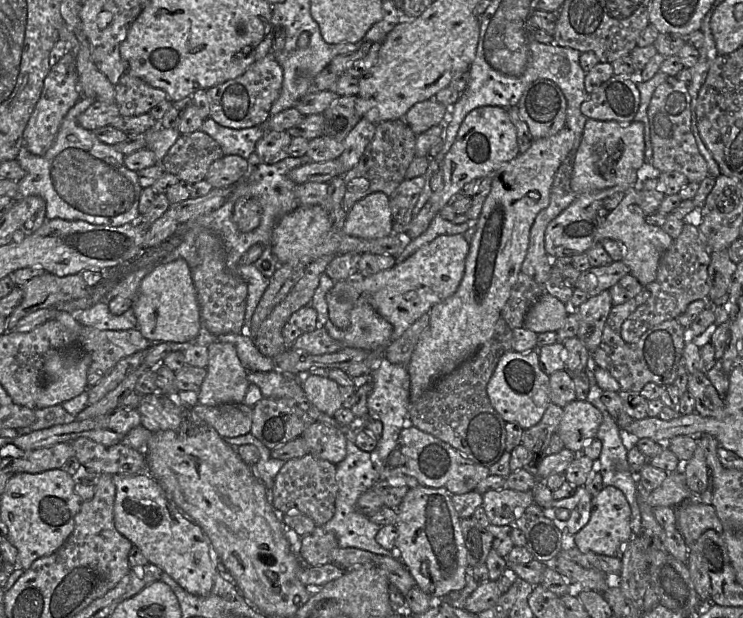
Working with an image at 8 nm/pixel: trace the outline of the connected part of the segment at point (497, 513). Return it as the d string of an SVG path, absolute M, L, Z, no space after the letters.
M503 488L488 491L482 496L485 513L490 523L496 526L513 527L524 510L534 503L531 491L520 492Z

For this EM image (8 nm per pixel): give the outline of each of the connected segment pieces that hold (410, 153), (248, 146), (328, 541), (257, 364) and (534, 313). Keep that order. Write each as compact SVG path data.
M403 119L389 120L377 125L373 139L359 162L343 175L345 194L342 206L348 212L353 205L375 192L390 196L405 179L405 173L415 156L416 135Z
M210 117L203 121L201 131L219 144L224 155L239 155L245 159L255 151L257 141L265 134L261 126L234 129L222 126Z
M316 526L312 533L302 536L300 543L298 555L304 565L308 566L332 563L331 551L339 547L336 536L322 526Z
M246 332L220 335L216 337L216 341L233 344L242 366L248 372L269 372L274 370L272 358L262 355Z
M543 293L526 313L523 327L537 334L557 332L564 326L568 315L566 304Z

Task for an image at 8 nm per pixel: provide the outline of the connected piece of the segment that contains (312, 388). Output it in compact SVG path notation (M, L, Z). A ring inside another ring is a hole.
M305 374L302 376L302 387L308 400L327 415L333 416L343 408L340 386L329 377Z

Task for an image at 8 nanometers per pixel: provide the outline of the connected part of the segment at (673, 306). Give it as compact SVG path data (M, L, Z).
M684 224L680 236L675 239L669 249L662 255L659 261L656 279L645 286L649 293L649 299L639 306L622 324L621 337L627 343L636 342L653 326L664 321L676 319L684 313L688 305L696 300L707 299L709 294L708 268L711 261L711 251L703 244L699 237L698 227L692 224Z

